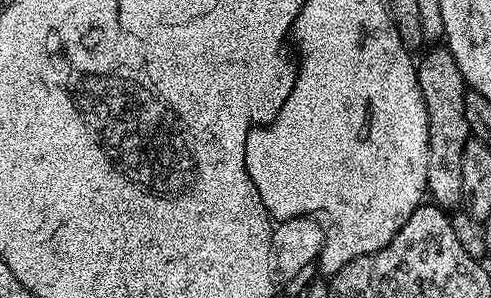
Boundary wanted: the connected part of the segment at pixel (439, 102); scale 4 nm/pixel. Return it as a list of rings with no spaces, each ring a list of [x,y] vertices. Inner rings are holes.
[[[435,45],[422,60],[418,60],[421,97],[425,97],[425,113],[429,117],[429,169],[427,170],[427,195],[430,202],[444,209],[459,207],[461,193],[461,160],[465,145],[473,138],[469,121],[465,121],[465,93],[469,90],[457,69],[457,61],[446,45]]]

